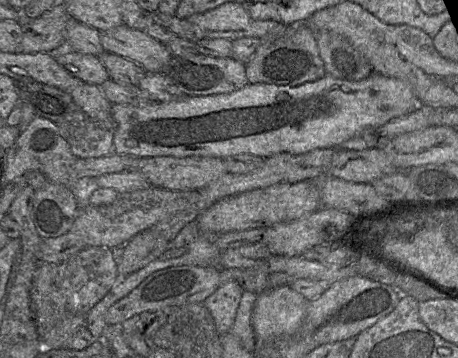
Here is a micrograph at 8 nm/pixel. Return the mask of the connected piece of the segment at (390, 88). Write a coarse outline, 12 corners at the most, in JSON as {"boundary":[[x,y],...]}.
{"boundary":[[409,84],[298,85],[111,104],[113,151],[266,159],[419,107]]}

